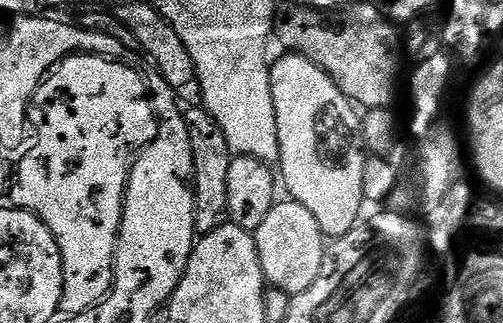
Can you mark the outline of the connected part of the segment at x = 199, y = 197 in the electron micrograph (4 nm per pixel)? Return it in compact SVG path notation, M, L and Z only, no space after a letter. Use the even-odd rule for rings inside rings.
M188 107L183 110L183 114L186 131L190 131L190 151L194 151L194 223L197 234L203 235L229 224L230 195L226 195L226 179L230 176L230 163L234 154L230 143L226 143L222 127L218 127L218 119L214 119L214 115L210 115L207 109Z

